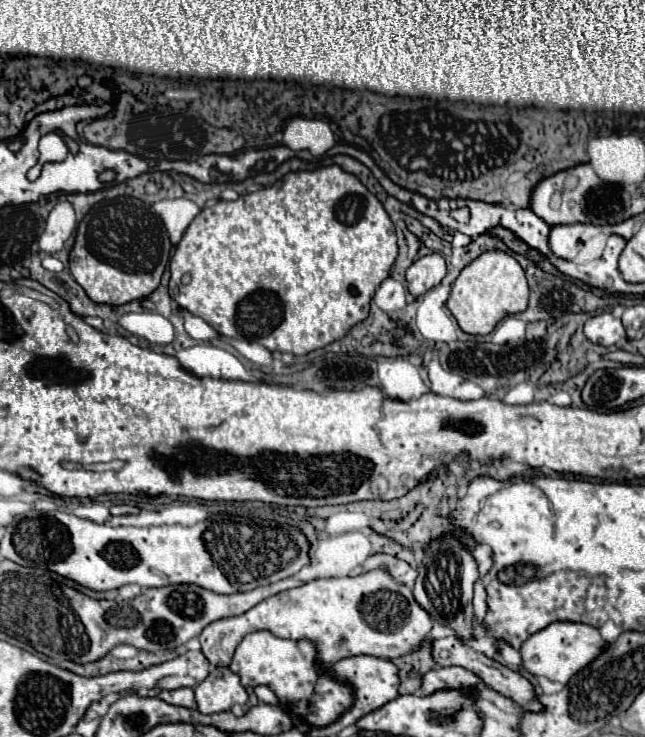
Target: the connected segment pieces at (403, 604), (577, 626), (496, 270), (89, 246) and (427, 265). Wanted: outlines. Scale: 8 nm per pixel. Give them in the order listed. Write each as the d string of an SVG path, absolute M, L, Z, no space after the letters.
M374 569L356 577L338 577L338 579L314 579L304 583L302 587L294 587L288 591L282 591L278 595L272 595L264 599L262 603L254 605L250 611L238 615L238 617L228 617L210 623L202 633L200 633L200 643L202 643L202 653L212 665L222 665L226 667L234 655L234 649L238 643L244 639L244 635L252 631L270 631L276 637L282 639L308 639L316 645L316 661L322 669L332 667L336 661L350 657L350 655L374 655L382 659L394 659L406 653L412 653L414 649L420 647L422 639L426 633L432 629L432 619L430 615L416 603L412 589L408 589L402 583L396 583L384 569Z
M550 623L550 627L544 627L542 631L536 631L522 643L520 655L522 665L528 673L536 677L546 677L550 681L568 683L572 675L576 675L582 667L586 667L590 661L594 661L600 651L604 649L606 641L600 637L598 629L586 623Z
M484 251L468 263L452 283L452 293L446 303L462 331L472 335L488 335L506 315L520 313L528 307L528 283L520 263L504 251Z
M122 195L116 199L96 203L80 221L76 243L70 251L70 273L74 275L78 285L88 293L92 301L122 305L122 303L148 297L158 287L160 277L168 265L168 259L170 259L170 239L162 219L154 215L154 209L148 203Z
M430 253L420 259L416 259L408 271L406 271L406 283L408 291L414 297L424 295L428 289L438 285L446 275L446 263L440 253Z

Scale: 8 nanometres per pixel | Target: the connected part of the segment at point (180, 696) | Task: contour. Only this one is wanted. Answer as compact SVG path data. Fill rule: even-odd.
M174 689L174 691L160 691L158 697L170 705L180 705L180 707L196 707L194 701L194 691L192 689Z

